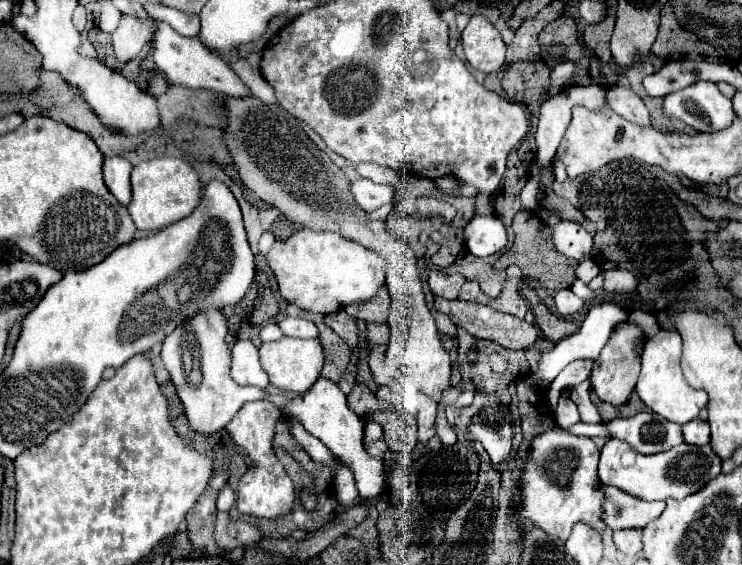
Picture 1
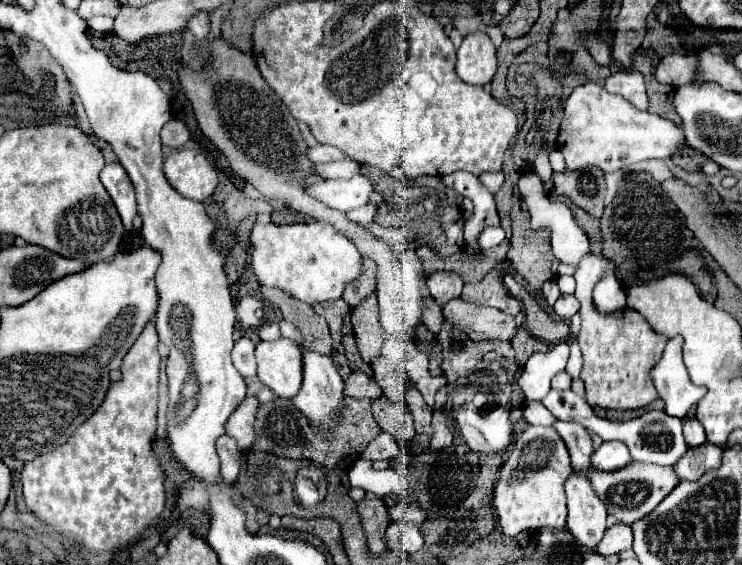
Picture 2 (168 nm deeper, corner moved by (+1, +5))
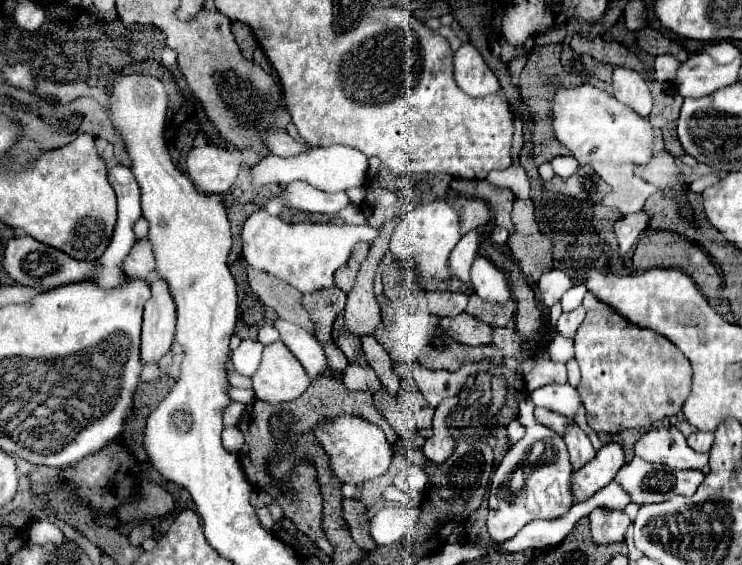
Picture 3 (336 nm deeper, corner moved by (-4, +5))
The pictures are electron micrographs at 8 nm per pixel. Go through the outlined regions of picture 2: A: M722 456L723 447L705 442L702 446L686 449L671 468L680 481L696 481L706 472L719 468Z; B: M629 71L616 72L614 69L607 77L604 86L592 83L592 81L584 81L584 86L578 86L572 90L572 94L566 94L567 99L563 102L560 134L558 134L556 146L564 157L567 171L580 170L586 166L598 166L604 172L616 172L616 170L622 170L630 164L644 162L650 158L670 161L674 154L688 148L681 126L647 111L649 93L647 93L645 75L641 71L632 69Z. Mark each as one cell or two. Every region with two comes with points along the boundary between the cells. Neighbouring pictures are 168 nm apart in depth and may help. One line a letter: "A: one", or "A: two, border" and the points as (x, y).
A: one
B: two, border (604, 86), (607, 91), (620, 94), (635, 107), (646, 111)

